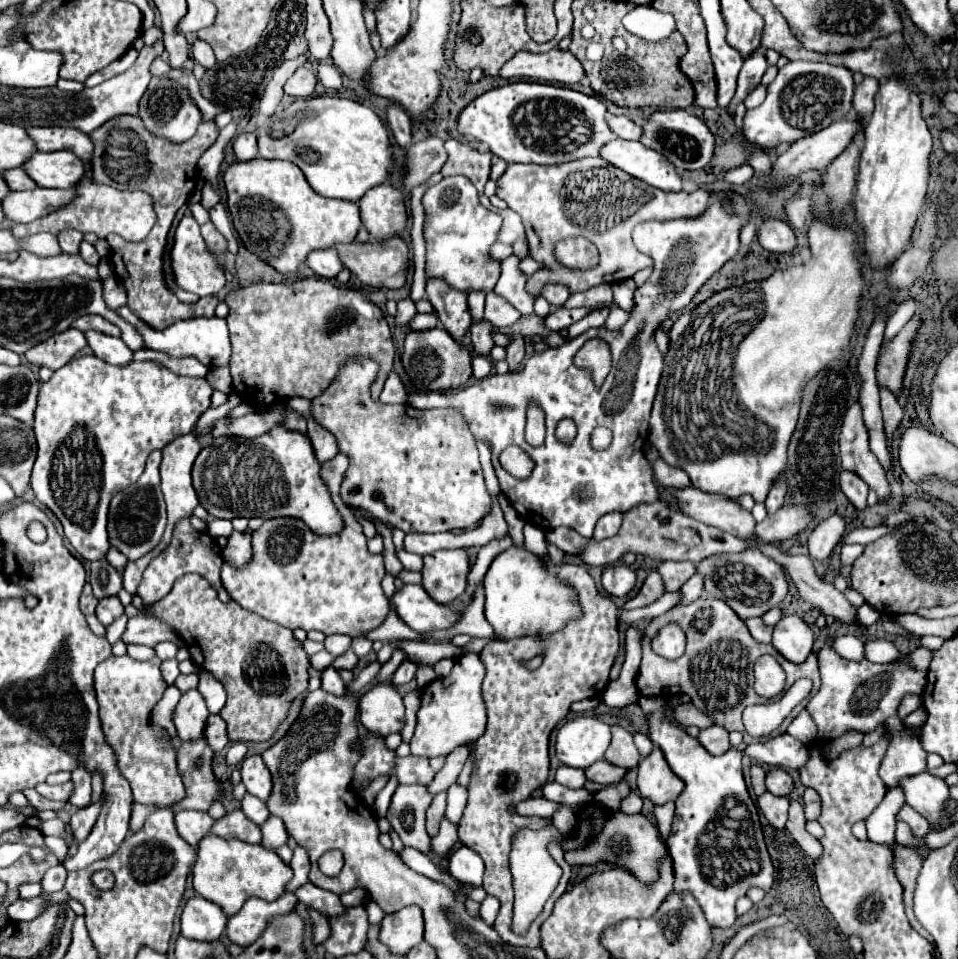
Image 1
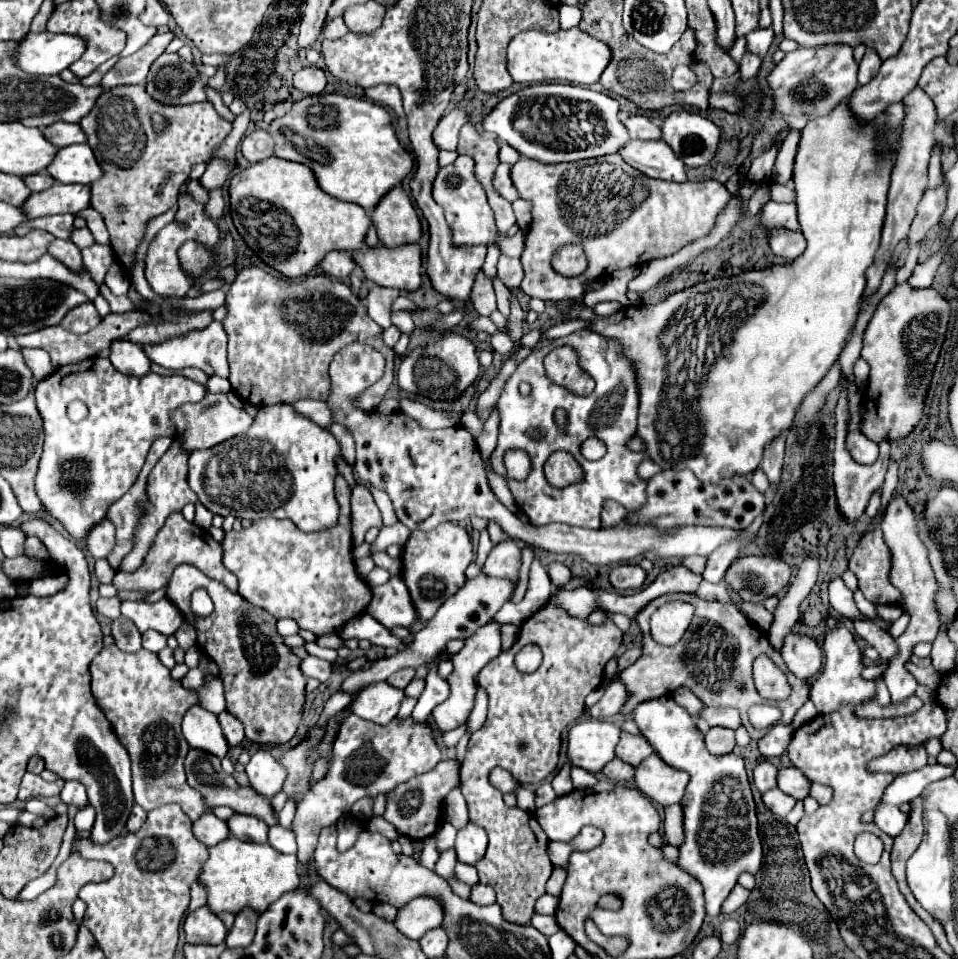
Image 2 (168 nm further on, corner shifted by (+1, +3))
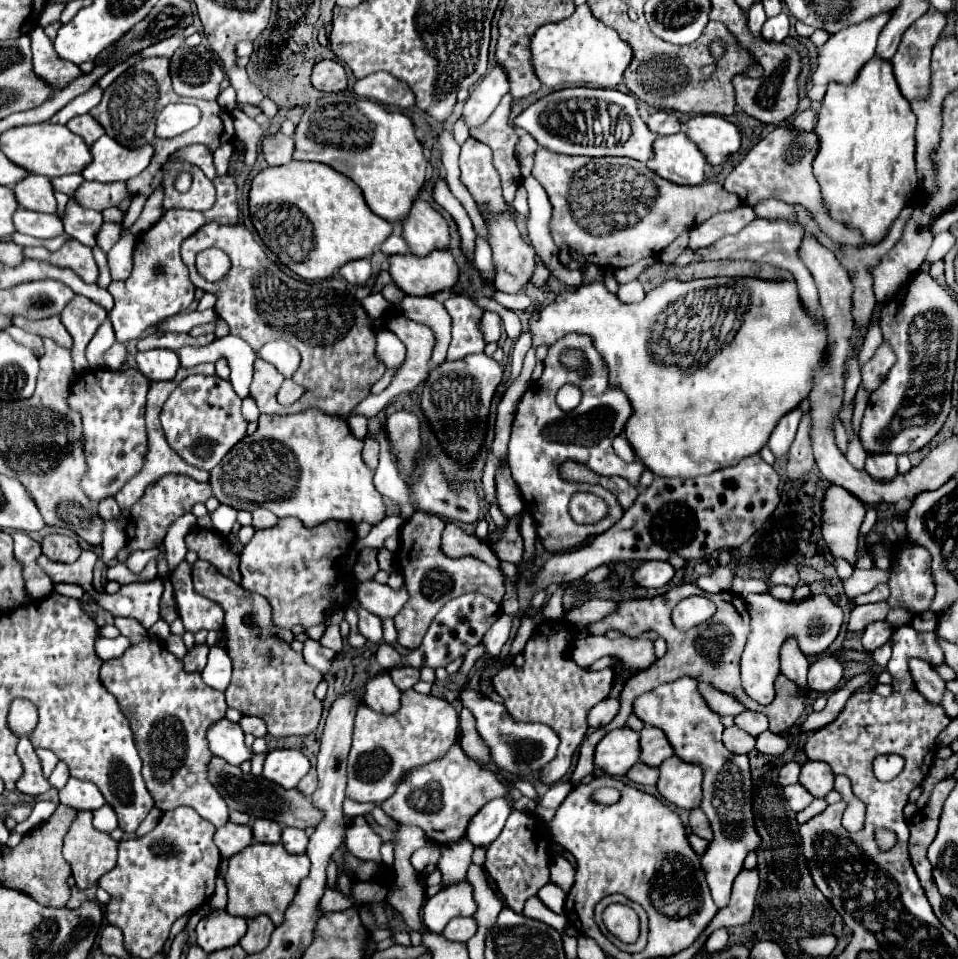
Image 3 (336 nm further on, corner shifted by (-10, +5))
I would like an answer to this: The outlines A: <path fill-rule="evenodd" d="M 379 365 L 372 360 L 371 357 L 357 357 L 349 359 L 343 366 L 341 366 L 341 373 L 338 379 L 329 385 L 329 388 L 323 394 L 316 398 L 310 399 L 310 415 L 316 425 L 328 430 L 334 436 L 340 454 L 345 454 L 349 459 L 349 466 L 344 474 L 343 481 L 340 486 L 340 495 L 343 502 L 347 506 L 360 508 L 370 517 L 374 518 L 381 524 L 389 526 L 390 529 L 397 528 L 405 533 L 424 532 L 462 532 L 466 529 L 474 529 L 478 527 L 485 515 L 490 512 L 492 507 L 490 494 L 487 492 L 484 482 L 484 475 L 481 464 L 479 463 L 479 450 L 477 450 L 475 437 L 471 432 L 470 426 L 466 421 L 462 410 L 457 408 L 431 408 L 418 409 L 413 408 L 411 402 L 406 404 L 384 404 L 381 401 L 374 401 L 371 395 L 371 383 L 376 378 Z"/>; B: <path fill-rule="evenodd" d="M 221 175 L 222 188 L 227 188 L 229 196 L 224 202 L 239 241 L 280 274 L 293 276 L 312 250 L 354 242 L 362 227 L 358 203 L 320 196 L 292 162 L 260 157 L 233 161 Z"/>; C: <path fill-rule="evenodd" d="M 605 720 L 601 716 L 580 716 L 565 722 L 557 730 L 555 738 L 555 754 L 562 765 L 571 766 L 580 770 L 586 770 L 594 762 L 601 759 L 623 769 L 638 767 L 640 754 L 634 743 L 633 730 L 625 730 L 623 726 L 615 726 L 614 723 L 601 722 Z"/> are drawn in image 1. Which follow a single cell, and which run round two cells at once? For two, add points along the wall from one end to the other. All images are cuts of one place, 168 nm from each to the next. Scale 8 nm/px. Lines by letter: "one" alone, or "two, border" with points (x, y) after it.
A: one
B: one
C: two, border (611, 723), (609, 725), (611, 737), (604, 752), (604, 758)

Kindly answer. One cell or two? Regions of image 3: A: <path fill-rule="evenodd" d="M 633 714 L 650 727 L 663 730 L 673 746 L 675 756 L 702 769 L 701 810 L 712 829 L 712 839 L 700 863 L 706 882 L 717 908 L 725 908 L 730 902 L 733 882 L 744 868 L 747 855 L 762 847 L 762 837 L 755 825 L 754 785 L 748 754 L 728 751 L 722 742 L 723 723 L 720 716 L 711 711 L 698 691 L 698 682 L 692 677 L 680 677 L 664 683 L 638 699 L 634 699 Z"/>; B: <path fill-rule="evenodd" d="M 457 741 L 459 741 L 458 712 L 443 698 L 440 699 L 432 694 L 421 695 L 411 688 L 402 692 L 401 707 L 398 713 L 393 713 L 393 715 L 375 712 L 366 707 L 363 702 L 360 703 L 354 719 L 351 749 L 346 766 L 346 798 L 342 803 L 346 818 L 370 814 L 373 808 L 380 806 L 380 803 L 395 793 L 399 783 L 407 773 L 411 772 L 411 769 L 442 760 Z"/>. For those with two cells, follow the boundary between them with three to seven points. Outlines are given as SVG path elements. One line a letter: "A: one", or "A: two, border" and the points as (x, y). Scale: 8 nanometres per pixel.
A: one
B: two, border (346, 798), (359, 802), (369, 801), (376, 805)

